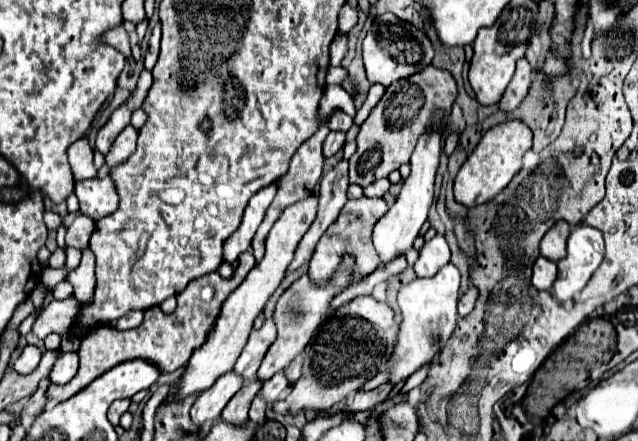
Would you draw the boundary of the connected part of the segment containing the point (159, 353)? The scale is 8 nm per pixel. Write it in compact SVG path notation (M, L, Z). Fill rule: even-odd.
M243 252L239 256L239 266L235 268L233 276L229 280L223 280L217 272L213 274L205 274L201 278L195 278L193 282L189 282L189 286L177 294L177 308L171 314L165 314L159 306L153 306L145 312L145 320L141 326L133 328L133 330L113 330L111 326L99 326L95 330L91 330L91 334L87 334L81 340L79 346L79 372L77 376L67 382L67 384L51 384L47 388L47 398L55 400L55 402L63 402L67 398L71 398L73 394L77 394L79 390L83 390L87 384L91 384L97 376L101 376L103 372L107 372L109 368L117 366L119 362L125 360L133 360L133 358L145 358L151 360L153 364L157 364L163 372L173 372L177 368L181 368L191 352L203 344L207 332L211 330L219 308L223 304L223 300L243 282L245 274L255 266L255 258L249 252ZM203 286L213 286L215 288L215 296L211 302L203 302L199 300L199 290Z

